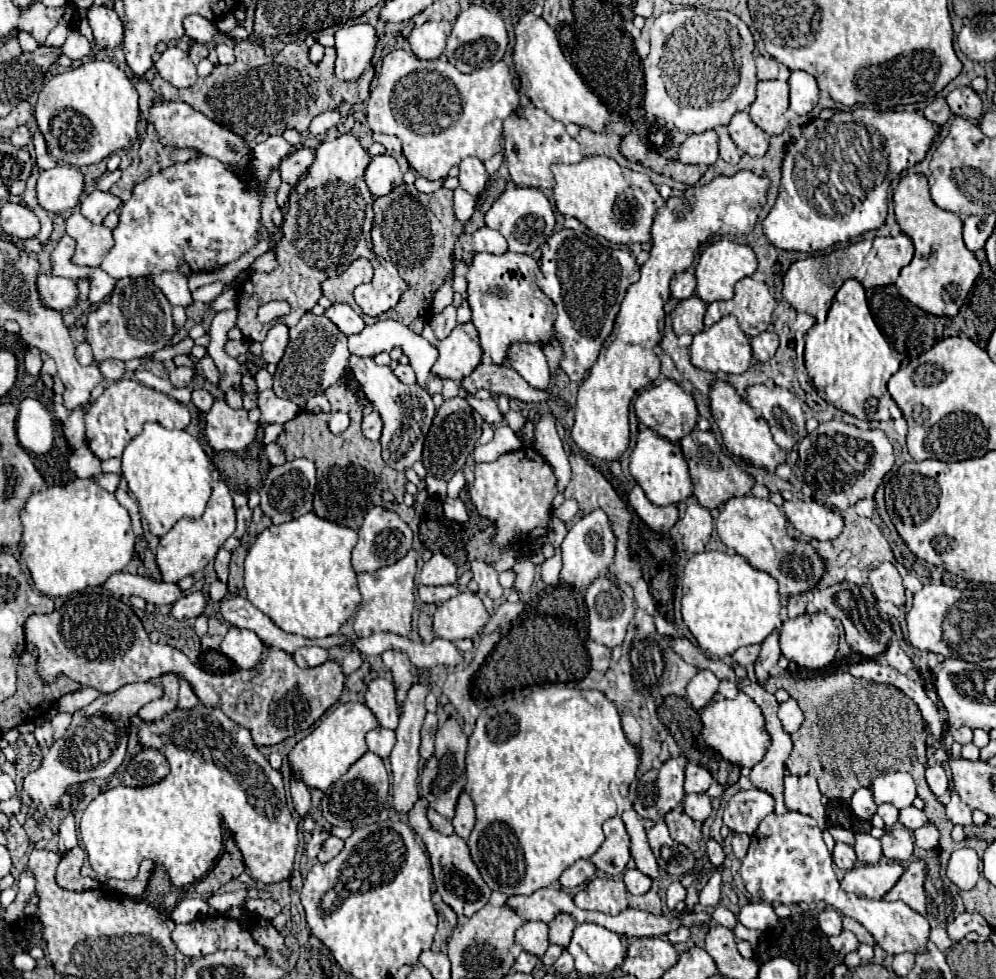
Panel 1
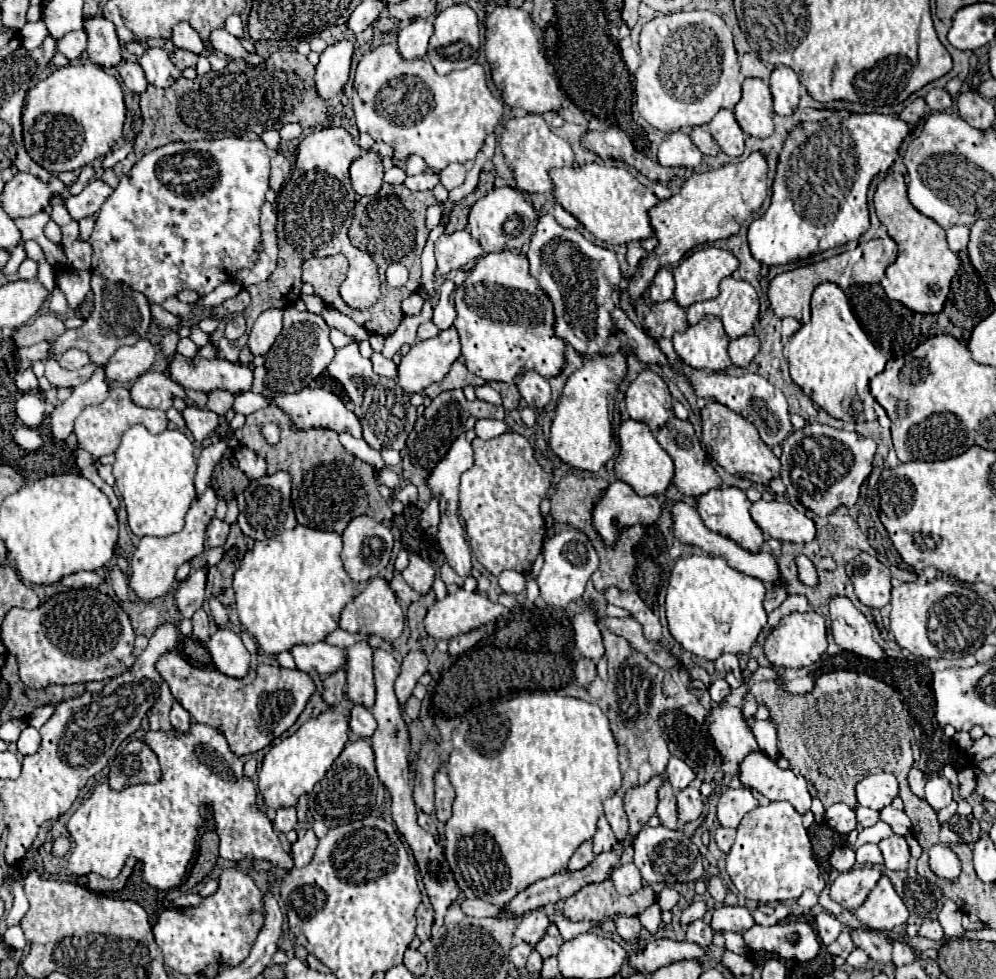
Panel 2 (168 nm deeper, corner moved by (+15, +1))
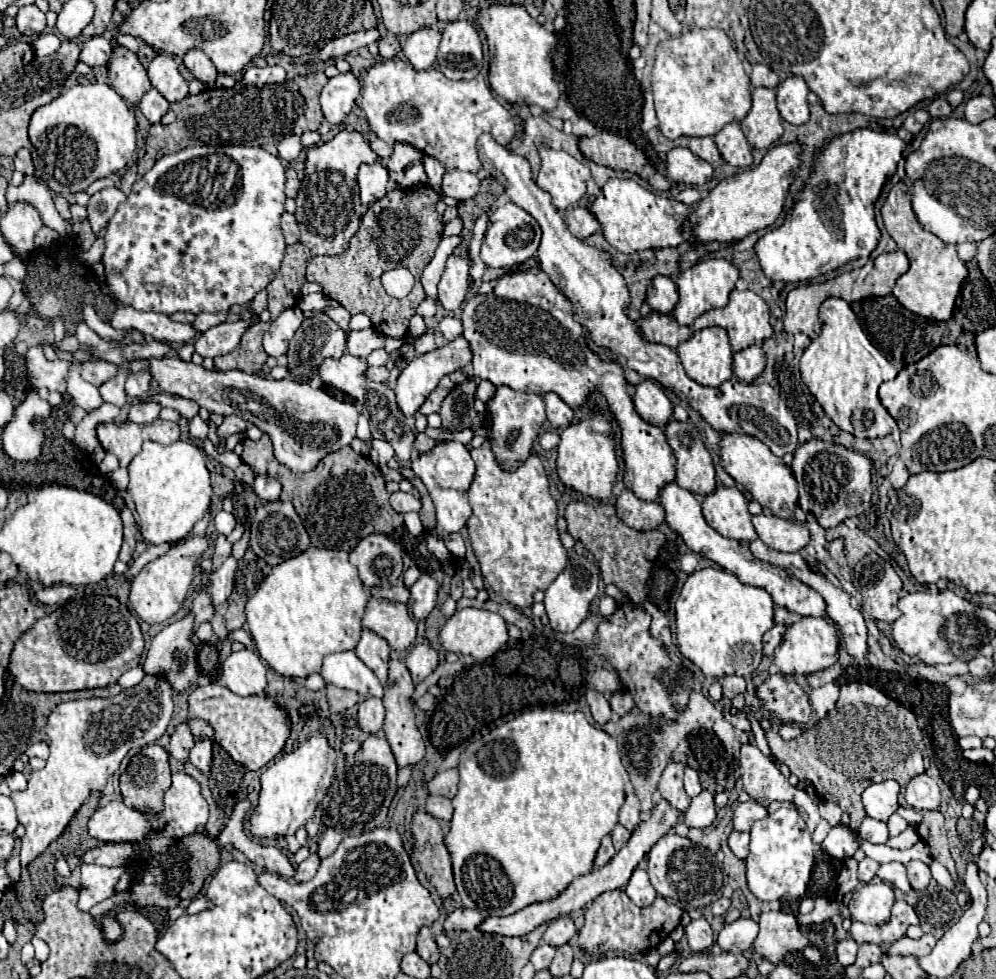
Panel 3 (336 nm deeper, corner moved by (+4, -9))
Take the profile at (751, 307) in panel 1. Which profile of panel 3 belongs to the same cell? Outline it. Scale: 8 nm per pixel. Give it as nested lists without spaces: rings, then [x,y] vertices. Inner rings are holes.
[[[732,290],[730,292],[728,306],[708,310],[702,316],[698,316],[696,322],[692,324],[694,330],[702,330],[702,328],[708,328],[708,326],[720,326],[720,328],[724,328],[728,332],[728,338],[730,338],[730,344],[732,344],[732,350],[734,352],[744,350],[744,348],[748,348],[752,344],[760,344],[760,342],[764,342],[766,338],[770,338],[774,334],[772,332],[772,326],[770,326],[770,308],[752,290],[744,290],[744,292]]]

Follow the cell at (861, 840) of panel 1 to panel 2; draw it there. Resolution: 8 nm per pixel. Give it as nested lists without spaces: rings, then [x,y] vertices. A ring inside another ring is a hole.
[[[865,844],[857,848],[857,862],[859,864],[873,864],[873,866],[883,866],[883,854],[879,846],[875,844]]]

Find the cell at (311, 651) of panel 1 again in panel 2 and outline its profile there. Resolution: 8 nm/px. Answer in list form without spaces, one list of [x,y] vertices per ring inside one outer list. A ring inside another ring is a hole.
[[[317,642],[313,646],[295,646],[293,658],[301,672],[319,676],[329,676],[337,670],[345,670],[347,666],[347,652],[327,642]]]

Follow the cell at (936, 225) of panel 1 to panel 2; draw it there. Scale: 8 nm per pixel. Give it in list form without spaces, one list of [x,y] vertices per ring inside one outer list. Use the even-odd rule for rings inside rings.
[[[889,172],[885,180],[877,186],[873,202],[875,202],[875,210],[881,224],[887,226],[889,236],[899,246],[897,260],[885,270],[885,278],[881,280],[885,294],[891,300],[897,300],[909,310],[919,314],[941,312],[949,294],[951,280],[961,266],[957,254],[953,254],[947,248],[945,230],[935,220],[923,216],[919,210],[911,206],[911,202],[907,200],[907,186],[905,186],[903,174]]]

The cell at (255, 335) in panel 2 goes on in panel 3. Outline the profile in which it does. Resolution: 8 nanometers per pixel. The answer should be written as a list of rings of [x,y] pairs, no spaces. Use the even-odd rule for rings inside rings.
[[[298,306],[284,310],[264,332],[264,350],[268,356],[282,356],[288,350],[288,344],[294,336],[294,332],[300,328],[304,320],[304,314]]]

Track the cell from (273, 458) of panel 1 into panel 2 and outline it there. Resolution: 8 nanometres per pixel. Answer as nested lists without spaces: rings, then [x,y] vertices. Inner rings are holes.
[[[237,448],[235,450],[235,460],[241,468],[241,472],[251,478],[251,480],[257,480],[257,478],[263,478],[265,476],[265,460],[261,456],[257,456],[253,450],[249,448]]]

